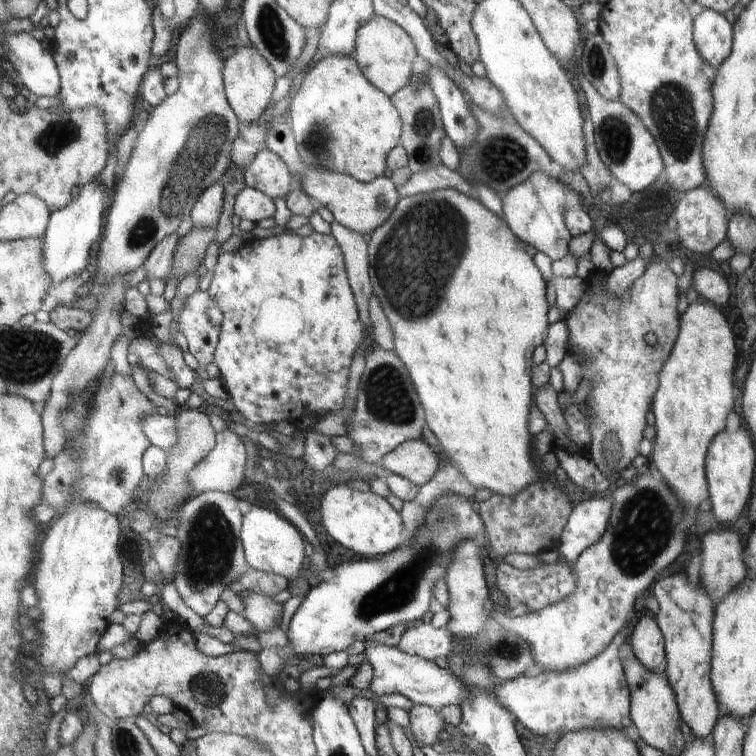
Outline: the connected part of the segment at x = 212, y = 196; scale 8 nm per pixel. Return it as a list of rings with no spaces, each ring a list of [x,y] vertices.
[[[216,182],[212,186],[208,186],[204,193],[200,194],[200,198],[196,201],[195,208],[192,209],[191,218],[194,228],[216,228],[220,213],[222,212],[222,204],[224,202],[223,185]]]

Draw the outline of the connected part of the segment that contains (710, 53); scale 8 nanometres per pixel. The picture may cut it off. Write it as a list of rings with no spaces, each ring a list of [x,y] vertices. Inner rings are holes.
[[[706,9],[694,18],[694,39],[704,62],[718,67],[732,52],[734,28],[719,11]]]

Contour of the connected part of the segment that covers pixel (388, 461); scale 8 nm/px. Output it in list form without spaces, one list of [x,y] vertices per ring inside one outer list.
[[[421,439],[403,442],[383,458],[382,466],[392,474],[424,486],[441,467],[440,460],[432,449]]]

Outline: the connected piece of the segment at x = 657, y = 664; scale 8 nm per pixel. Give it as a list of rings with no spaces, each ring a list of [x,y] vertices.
[[[642,616],[630,636],[634,656],[648,670],[662,674],[666,668],[665,640],[654,618]]]

